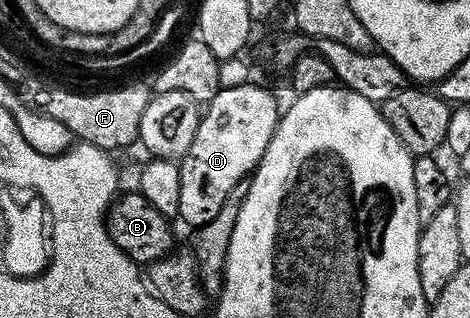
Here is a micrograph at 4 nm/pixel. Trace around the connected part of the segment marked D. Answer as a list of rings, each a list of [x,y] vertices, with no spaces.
[[[256,84],[220,89],[207,103],[201,115],[199,128],[195,132],[195,140],[191,140],[191,148],[187,148],[187,152],[179,160],[181,179],[177,214],[189,225],[189,228],[202,226],[207,224],[207,220],[213,219],[227,200],[231,188],[235,188],[235,184],[246,181],[247,176],[252,175],[258,162],[267,152],[267,144],[271,144],[271,136],[277,130],[278,121],[279,106],[277,110],[276,96]]]

